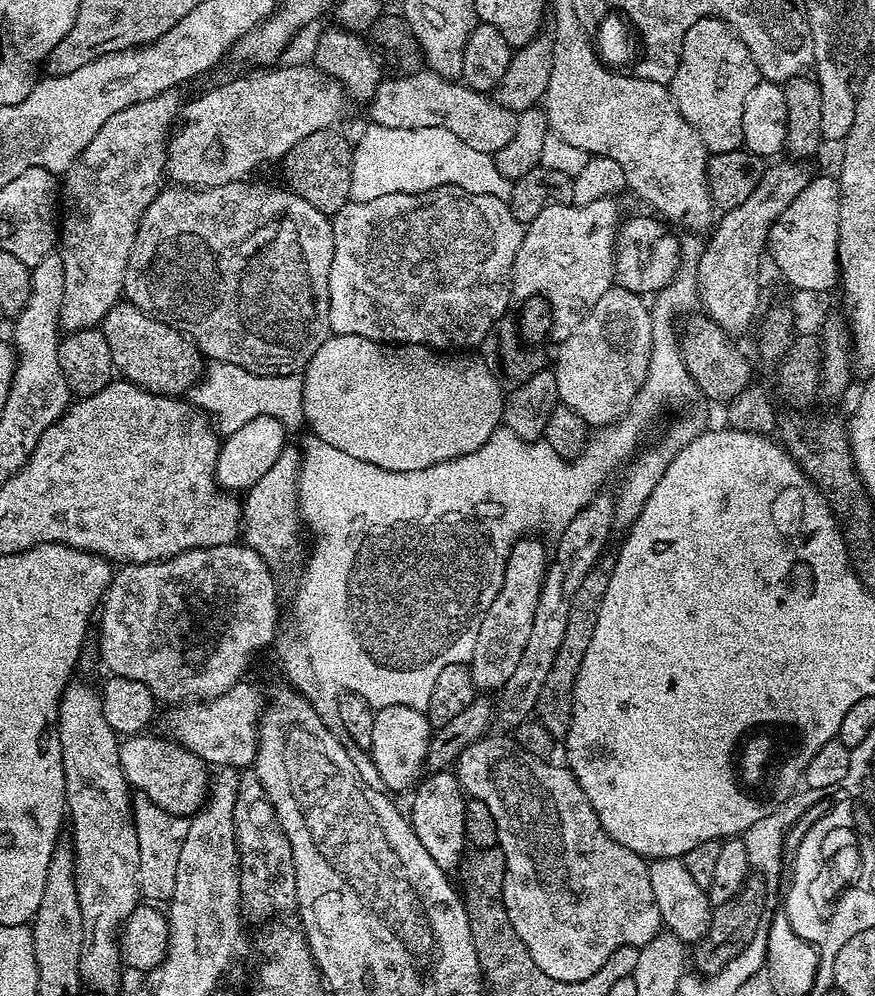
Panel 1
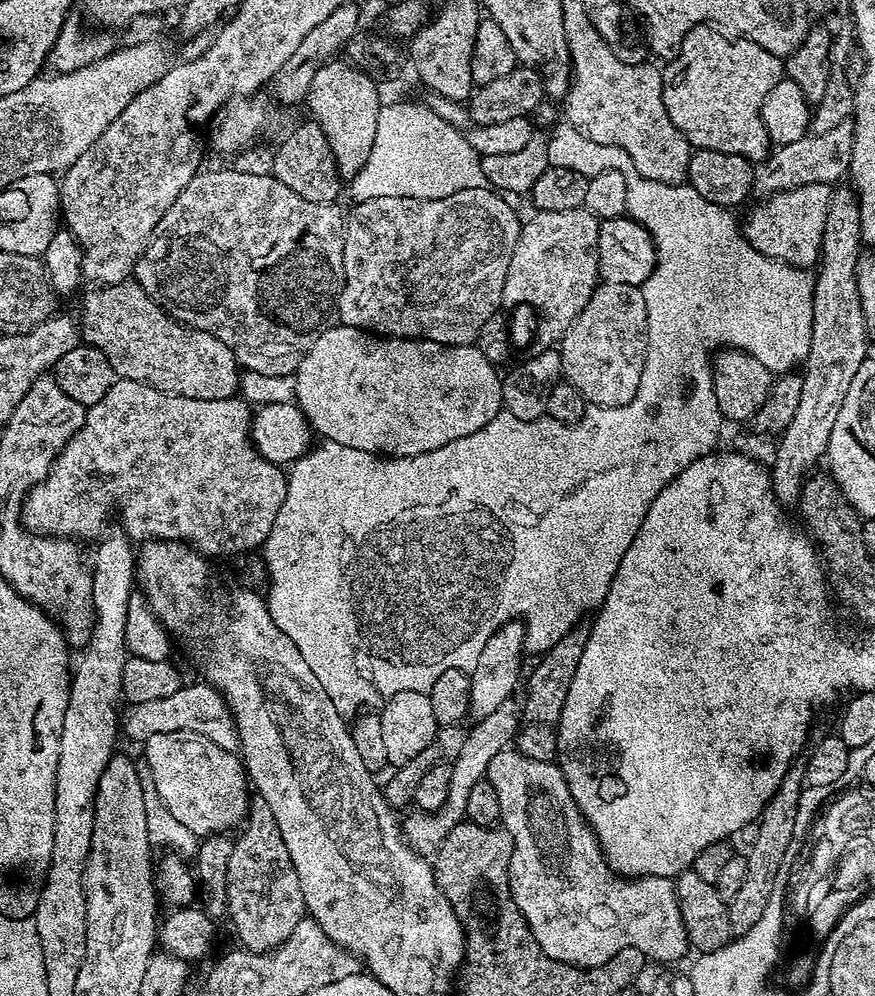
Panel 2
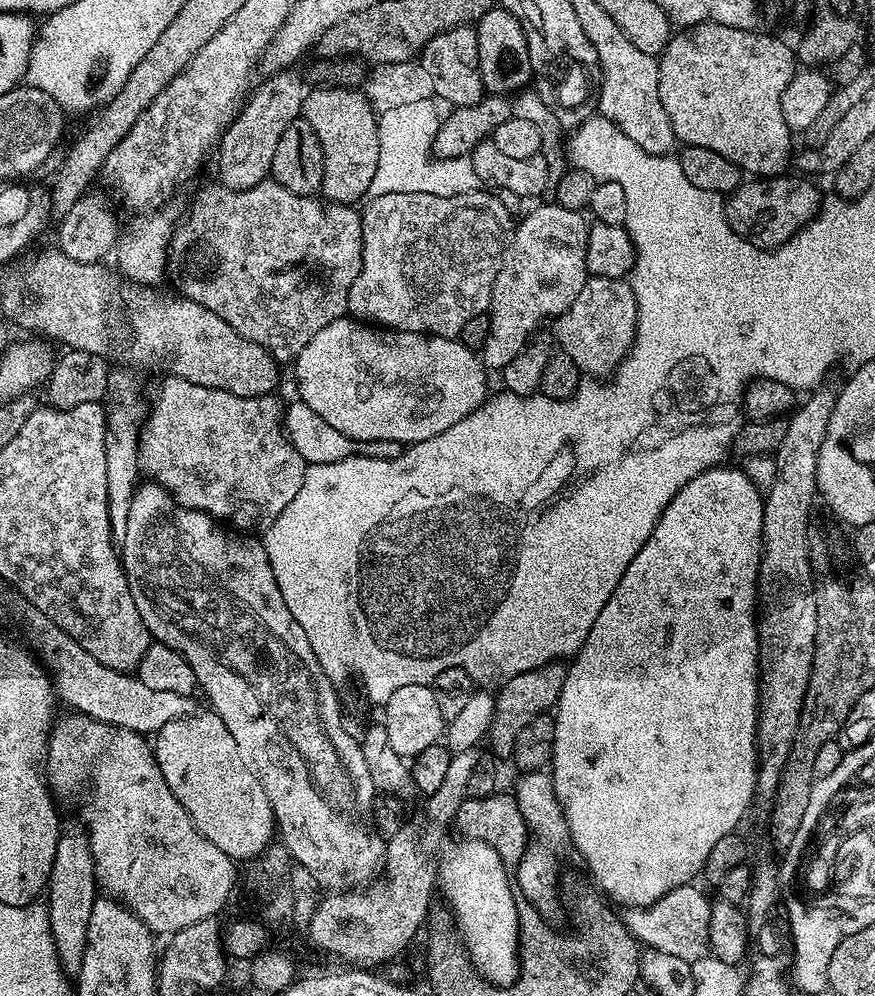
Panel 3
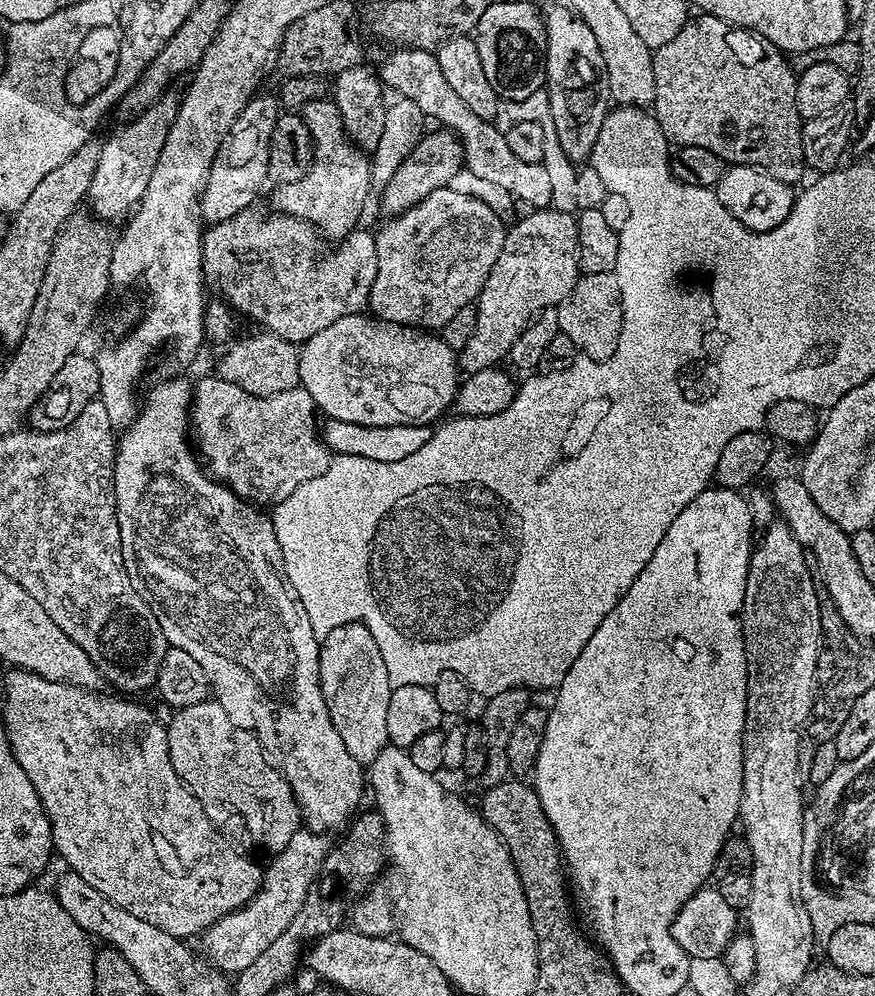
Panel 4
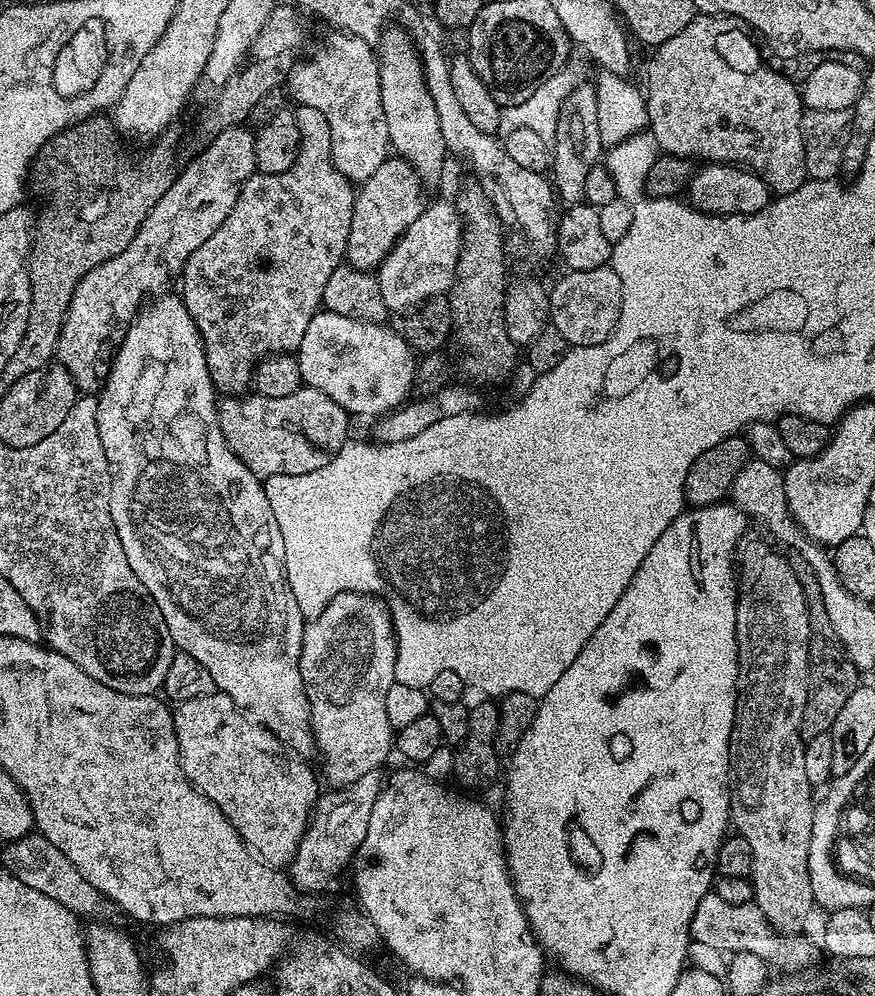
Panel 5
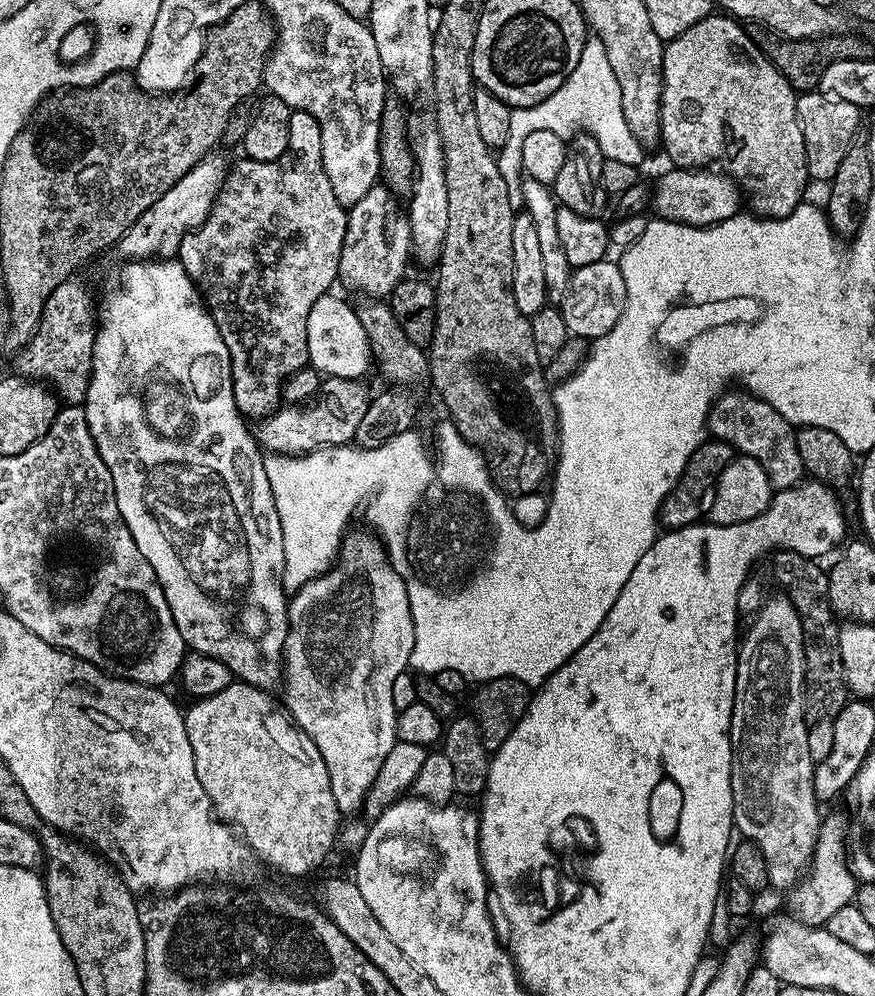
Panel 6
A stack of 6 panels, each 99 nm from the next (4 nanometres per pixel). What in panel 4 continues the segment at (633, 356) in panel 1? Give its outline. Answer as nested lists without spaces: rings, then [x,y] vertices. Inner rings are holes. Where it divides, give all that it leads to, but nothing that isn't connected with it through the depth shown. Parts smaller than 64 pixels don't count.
[[[610,272],[602,274],[581,275],[570,294],[554,308],[560,327],[559,335],[574,342],[577,353],[592,360],[605,360],[614,354],[622,330],[622,294],[615,275]]]

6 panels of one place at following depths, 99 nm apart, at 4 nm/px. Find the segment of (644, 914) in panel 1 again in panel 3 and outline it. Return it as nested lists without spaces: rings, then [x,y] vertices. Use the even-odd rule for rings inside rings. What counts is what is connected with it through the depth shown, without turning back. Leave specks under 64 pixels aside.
[[[547,771],[526,772],[519,778],[514,799],[522,818],[528,823],[532,841],[514,869],[514,884],[519,895],[524,895],[531,907],[537,908],[541,914],[548,914],[556,896],[556,856],[570,852],[572,840],[568,836],[564,811],[554,794],[551,775]],[[695,883],[683,884],[670,890],[654,903],[647,904],[645,908],[627,909],[623,913],[625,916],[622,916],[624,927],[645,949],[672,954],[674,958],[682,958],[689,962],[705,959],[710,952],[708,923],[712,904],[696,887]]]

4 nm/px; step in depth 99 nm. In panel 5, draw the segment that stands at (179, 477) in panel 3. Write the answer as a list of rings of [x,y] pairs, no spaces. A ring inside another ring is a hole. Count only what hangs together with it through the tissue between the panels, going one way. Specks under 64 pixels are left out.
[[[303,386],[284,398],[230,396],[221,399],[218,407],[226,442],[236,451],[236,457],[261,478],[310,474],[329,464],[349,439],[350,414],[317,388]]]

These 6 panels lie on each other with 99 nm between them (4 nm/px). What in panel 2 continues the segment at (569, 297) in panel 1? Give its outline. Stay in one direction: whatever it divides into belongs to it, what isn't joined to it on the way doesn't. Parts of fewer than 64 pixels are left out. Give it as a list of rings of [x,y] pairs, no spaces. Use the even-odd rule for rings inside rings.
[[[582,206],[574,210],[535,211],[521,223],[510,262],[507,263],[500,303],[505,309],[520,304],[532,306],[540,317],[542,336],[552,343],[564,336],[577,314],[585,308],[599,279],[597,270],[597,226],[599,221]]]

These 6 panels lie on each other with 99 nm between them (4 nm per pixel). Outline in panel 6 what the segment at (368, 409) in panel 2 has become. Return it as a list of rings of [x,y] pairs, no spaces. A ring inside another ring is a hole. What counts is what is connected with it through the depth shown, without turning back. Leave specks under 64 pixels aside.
[[[329,294],[318,298],[314,307],[310,309],[310,318],[306,318],[306,342],[308,343],[308,364],[327,378],[346,378],[347,380],[360,380],[368,372],[368,367],[373,367],[372,347],[368,341],[366,330],[362,330],[362,322],[358,322],[355,307],[347,304],[340,296]]]

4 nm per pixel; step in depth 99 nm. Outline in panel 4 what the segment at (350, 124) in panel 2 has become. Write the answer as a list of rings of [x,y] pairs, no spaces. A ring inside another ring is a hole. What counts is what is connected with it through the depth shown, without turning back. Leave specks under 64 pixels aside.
[[[332,98],[306,102],[302,115],[312,135],[312,164],[308,167],[307,174],[298,182],[279,185],[275,189],[276,193],[273,194],[272,200],[280,207],[277,209],[281,213],[307,220],[325,241],[339,242],[349,233],[355,232],[361,223],[360,214],[364,210],[364,203],[368,200],[368,188],[373,187],[370,160],[349,140],[348,130],[343,126],[343,116]]]

